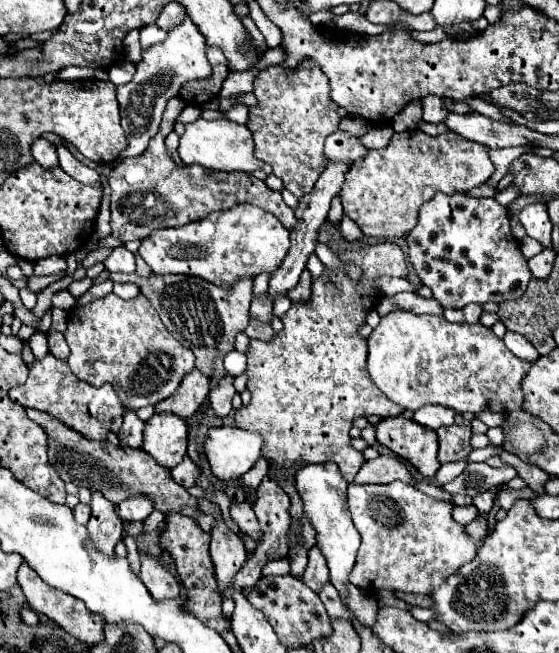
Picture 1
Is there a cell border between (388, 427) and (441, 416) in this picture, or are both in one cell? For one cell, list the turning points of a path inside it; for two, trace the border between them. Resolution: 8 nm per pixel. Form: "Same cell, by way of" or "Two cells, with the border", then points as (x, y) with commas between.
Two cells, with the border (412, 419), (415, 422), (418, 422), (419, 424), (422, 424), (427, 428), (432, 428), (436, 431)

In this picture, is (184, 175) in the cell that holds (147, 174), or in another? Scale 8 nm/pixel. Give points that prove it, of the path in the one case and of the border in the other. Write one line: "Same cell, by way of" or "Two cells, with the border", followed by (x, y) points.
Same cell, by way of (171, 181)

